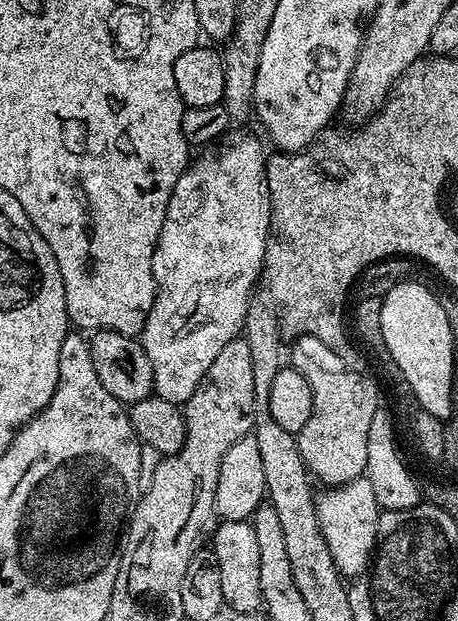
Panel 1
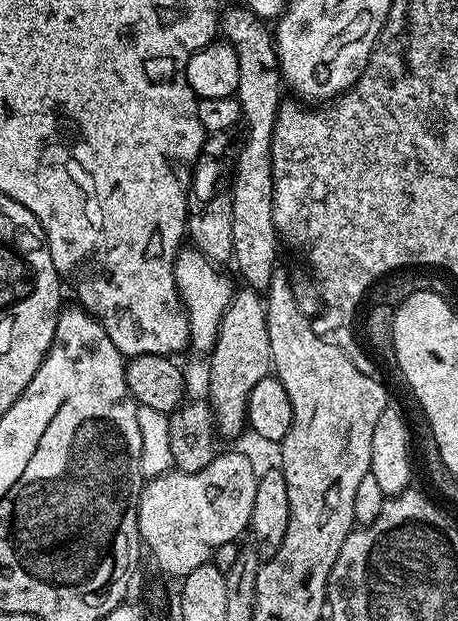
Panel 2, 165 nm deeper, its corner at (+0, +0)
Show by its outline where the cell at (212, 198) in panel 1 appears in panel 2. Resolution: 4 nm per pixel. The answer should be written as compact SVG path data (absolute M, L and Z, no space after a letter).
M193 246L181 247L176 256L174 278L180 291L180 301L184 303L184 313L188 316L188 338L191 347L204 354L211 353L218 338L220 320L226 314L234 295L232 280L217 265Z

